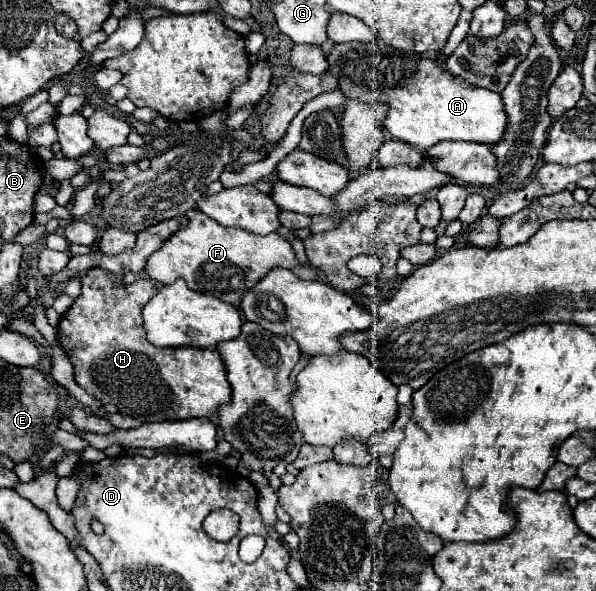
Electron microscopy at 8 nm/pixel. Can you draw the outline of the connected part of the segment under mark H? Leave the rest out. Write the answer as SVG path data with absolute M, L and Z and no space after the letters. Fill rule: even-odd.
M93 267L85 275L81 275L81 285L83 285L83 293L75 299L75 305L71 305L71 309L61 317L63 333L61 333L61 319L59 319L57 341L73 365L75 383L83 391L99 399L103 405L105 403L117 405L119 413L135 417L143 423L209 417L217 413L217 409L223 403L231 401L231 387L227 381L227 371L223 367L223 361L217 349L155 347L147 341L141 309L157 293L157 287L151 279L137 279L131 285L127 283L115 285L113 273L101 267Z

